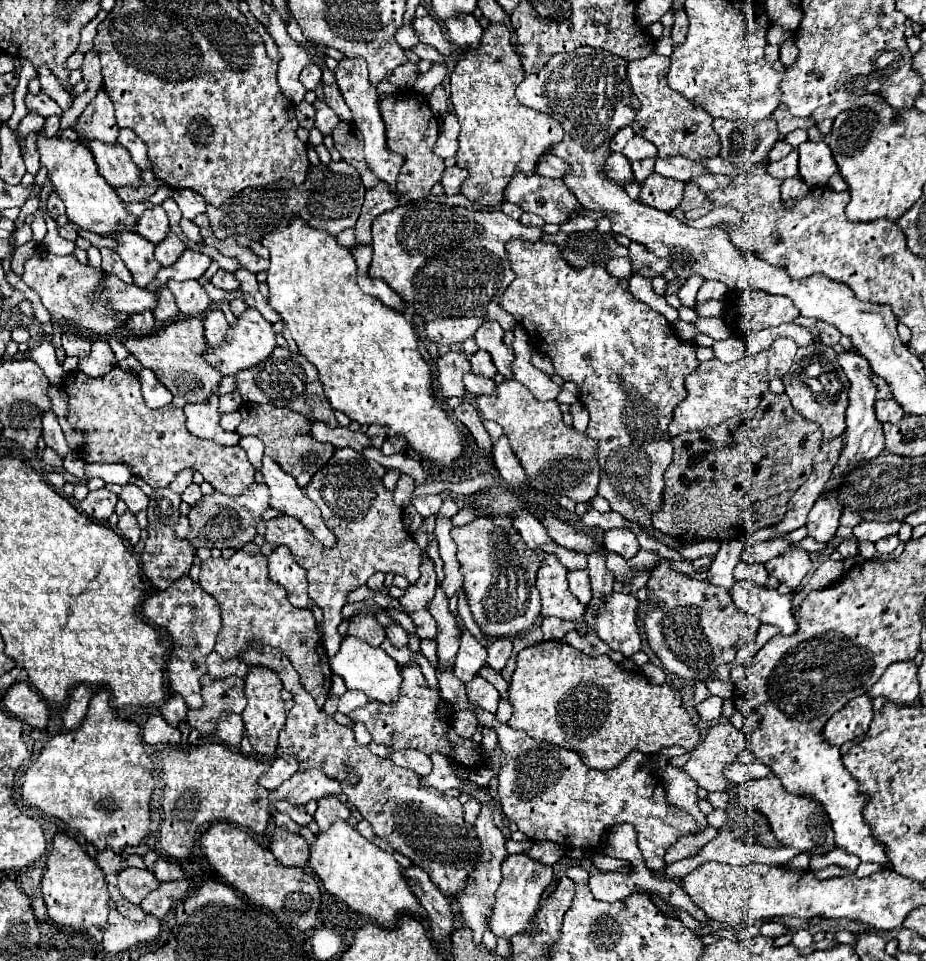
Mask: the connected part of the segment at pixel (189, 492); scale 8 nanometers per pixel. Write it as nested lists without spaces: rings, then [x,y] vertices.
[[[190,484],[190,486],[184,490],[182,500],[184,500],[186,504],[190,504],[190,506],[198,506],[198,504],[200,504],[200,500],[202,500],[200,486],[198,486],[198,484]]]

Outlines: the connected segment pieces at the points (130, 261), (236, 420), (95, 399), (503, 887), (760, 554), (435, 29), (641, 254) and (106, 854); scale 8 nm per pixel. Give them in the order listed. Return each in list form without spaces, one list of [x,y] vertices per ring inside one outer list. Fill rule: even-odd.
[[[118,232],[114,238],[118,240],[116,252],[132,272],[134,284],[146,288],[148,284],[156,282],[156,274],[162,264],[154,258],[154,244],[136,232]]]
[[[238,412],[222,414],[222,420],[220,420],[220,424],[222,424],[222,428],[224,428],[226,432],[234,432],[234,430],[238,428],[238,424],[240,424],[240,414],[238,414]]]
[[[114,366],[106,376],[100,378],[90,378],[82,372],[72,372],[66,378],[66,392],[70,394],[70,414],[68,422],[92,438],[88,438],[88,444],[82,450],[82,456],[86,462],[126,462],[130,464],[132,472],[140,476],[144,482],[148,482],[152,488],[164,488],[168,486],[174,476],[184,470],[186,466],[198,470],[206,482],[214,486],[214,490],[228,494],[228,496],[238,496],[240,492],[248,490],[250,484],[254,482],[254,466],[248,462],[244,448],[240,446],[222,446],[212,440],[202,440],[194,434],[188,432],[186,422],[184,422],[184,412],[182,408],[174,408],[172,404],[162,406],[160,410],[152,410],[146,406],[140,390],[140,380],[138,374],[126,372],[120,366]]]
[[[526,854],[508,856],[508,860],[504,860],[502,864],[502,882],[496,892],[496,906],[490,918],[490,930],[506,940],[510,940],[516,934],[538,934],[538,928],[536,924],[532,924],[532,920],[540,908],[542,894],[550,886],[552,878],[554,874],[550,866],[542,866]]]
[[[788,538],[782,540],[772,540],[772,542],[748,542],[744,552],[742,552],[742,560],[744,562],[758,562],[758,564],[766,564],[768,560],[784,554],[790,546]]]
[[[428,16],[428,18],[412,18],[412,30],[416,32],[420,42],[438,48],[444,56],[450,54],[450,42],[444,38],[438,22],[432,16]]]
[[[630,244],[628,246],[628,258],[632,262],[632,274],[638,276],[646,276],[646,278],[654,278],[654,276],[666,276],[668,282],[674,282],[676,276],[670,274],[670,264],[666,264],[666,260],[658,260],[656,256],[650,256],[650,252],[646,252],[646,248],[642,248],[642,244]]]
[[[102,850],[98,852],[98,858],[96,858],[98,866],[102,868],[104,874],[118,874],[122,870],[122,856],[110,852],[110,850]]]

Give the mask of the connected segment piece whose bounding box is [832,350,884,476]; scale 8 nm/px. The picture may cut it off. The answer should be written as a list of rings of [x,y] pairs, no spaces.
[[[844,350],[838,354],[838,362],[844,368],[848,380],[850,380],[850,408],[846,410],[846,444],[840,452],[838,464],[834,466],[834,474],[832,476],[842,476],[842,472],[850,472],[850,468],[856,468],[860,462],[864,460],[872,460],[876,456],[880,456],[880,452],[884,450],[884,436],[882,436],[882,424],[876,418],[874,412],[874,402],[876,402],[876,384],[872,382],[872,368],[868,364],[868,360],[856,352],[856,350]]]

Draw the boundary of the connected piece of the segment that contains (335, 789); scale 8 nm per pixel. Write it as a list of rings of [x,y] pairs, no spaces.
[[[318,770],[296,772],[290,780],[286,780],[282,786],[274,790],[270,804],[278,804],[280,800],[286,800],[294,806],[304,806],[312,798],[320,800],[328,794],[340,794],[340,786],[336,780],[330,780],[326,774]]]

